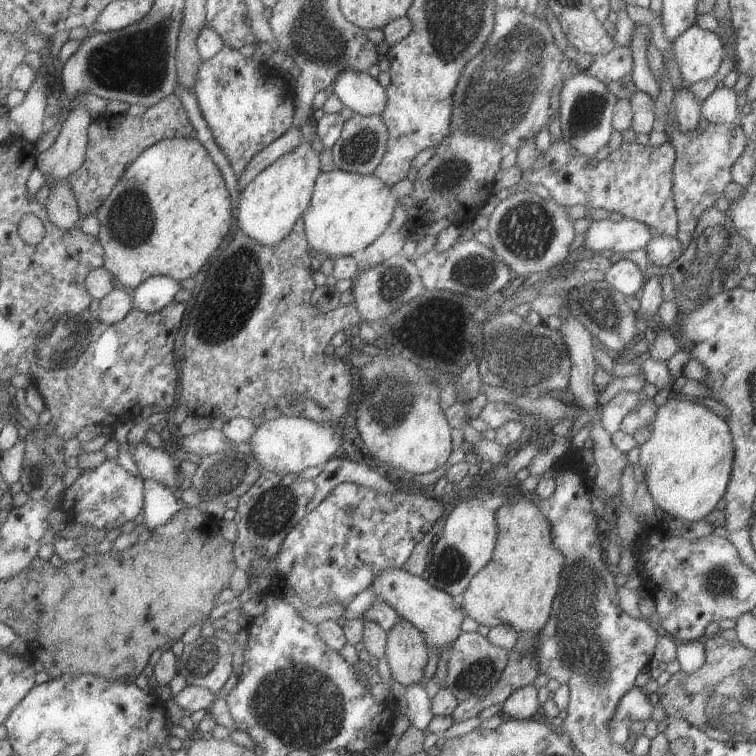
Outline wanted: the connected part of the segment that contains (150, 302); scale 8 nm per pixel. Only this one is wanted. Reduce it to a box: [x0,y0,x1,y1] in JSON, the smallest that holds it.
[133,276,181,313]

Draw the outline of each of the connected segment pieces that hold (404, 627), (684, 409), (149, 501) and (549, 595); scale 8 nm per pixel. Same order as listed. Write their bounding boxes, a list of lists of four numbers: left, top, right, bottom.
[[386,619,430,686],[638,397,733,526],[144,479,183,530],[461,494,565,633]]

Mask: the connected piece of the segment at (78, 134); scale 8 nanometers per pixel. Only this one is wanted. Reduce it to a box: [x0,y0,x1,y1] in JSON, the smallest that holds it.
[38,100,94,185]

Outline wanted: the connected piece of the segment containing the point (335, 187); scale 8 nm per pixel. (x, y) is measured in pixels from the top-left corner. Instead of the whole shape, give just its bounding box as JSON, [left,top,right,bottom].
[304,168,398,261]

